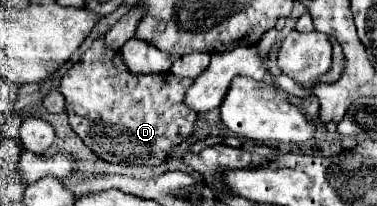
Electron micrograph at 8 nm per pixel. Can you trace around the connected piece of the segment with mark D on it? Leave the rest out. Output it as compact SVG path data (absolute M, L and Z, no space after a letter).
M103 36L97 38L97 48L89 48L69 70L67 74L61 78L61 86L59 86L59 92L65 96L65 108L67 108L67 116L69 116L69 126L73 128L73 132L85 142L85 146L101 160L105 162L113 162L113 164L145 164L145 166L159 166L163 162L167 162L171 156L173 156L173 148L181 142L185 142L189 136L193 136L195 132L195 122L197 122L197 112L191 110L187 104L185 104L185 94L191 86L193 78L175 78L175 74L133 74L127 70L127 64L123 62L123 56L119 50L111 50L105 42L103 42Z

